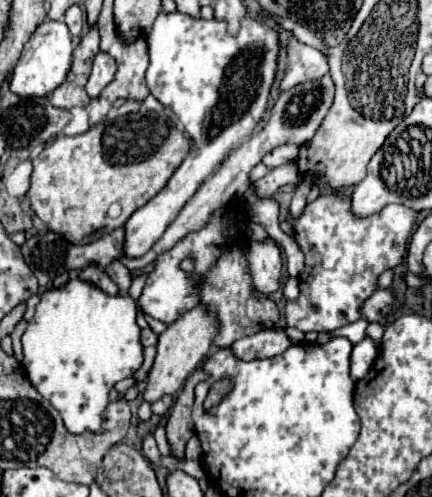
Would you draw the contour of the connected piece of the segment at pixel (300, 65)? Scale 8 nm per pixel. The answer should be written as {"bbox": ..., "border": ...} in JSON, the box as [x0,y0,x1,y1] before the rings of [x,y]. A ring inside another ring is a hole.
{"bbox":[281,38,329,90],"border":[[[297,38],[289,42],[287,60],[289,60],[289,66],[281,82],[281,90],[289,90],[301,82],[319,80],[329,72],[325,56],[317,48],[301,44]]]}

